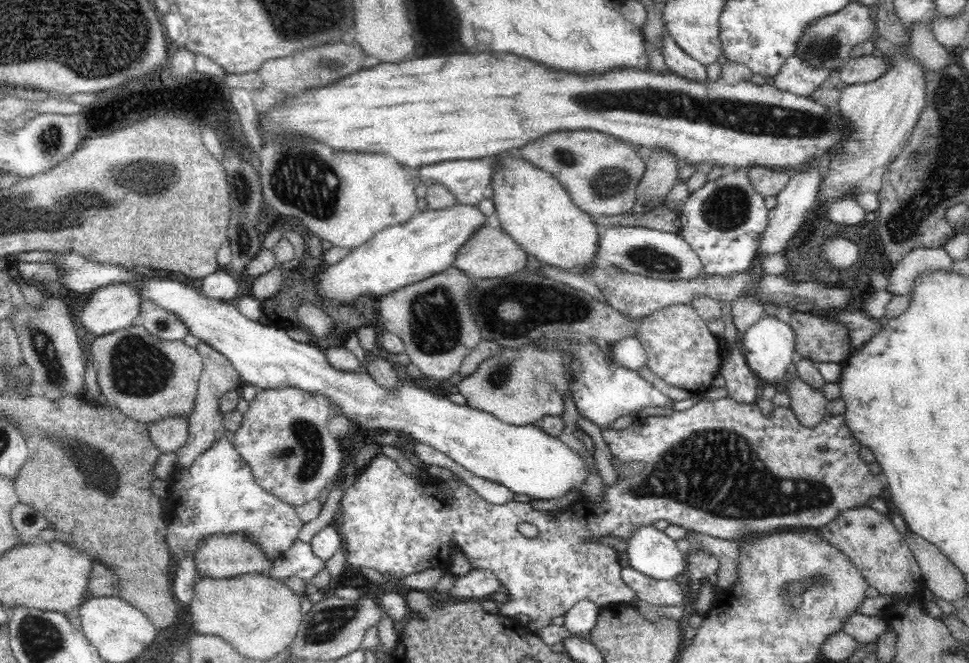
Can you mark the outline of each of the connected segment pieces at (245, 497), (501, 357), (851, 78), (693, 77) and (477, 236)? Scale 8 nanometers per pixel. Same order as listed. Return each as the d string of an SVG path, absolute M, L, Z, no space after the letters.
M229 433L220 435L220 440L216 441L214 445L211 446L207 452L202 453L200 456L195 457L194 462L190 465L190 468L179 470L170 480L168 488L168 502L170 502L171 508L169 509L170 516L168 519L168 525L166 526L165 534L165 543L166 548L169 549L169 558L171 566L175 562L178 566L182 559L186 557L191 557L192 560L195 558L196 551L198 550L199 541L203 537L214 537L215 534L232 534L232 533L244 533L245 536L248 536L260 546L260 549L263 553L268 554L270 558L284 558L286 553L290 550L290 547L298 540L298 532L302 528L303 523L300 521L298 514L294 507L286 504L285 501L279 501L277 497L274 497L272 493L267 493L257 481L253 479L252 469L241 459L241 456L238 455L237 450L233 448L233 442L230 440Z
M522 346L520 349L504 348L494 358L480 364L472 378L464 378L457 386L458 393L462 394L471 409L481 409L498 420L511 425L535 425L545 416L562 416L564 414L564 396L568 396L566 372L564 372L564 356L556 350L540 352L540 348Z
M879 54L848 59L838 68L840 82L847 85L875 81L887 71L887 59Z
M663 30L663 36L660 37L660 46L662 46L661 54L664 56L665 63L670 71L689 81L698 81L702 84L706 82L708 79L706 67L686 55L665 30Z
M486 224L479 227L459 247L452 266L466 272L470 278L504 278L527 266L526 251L500 226Z

